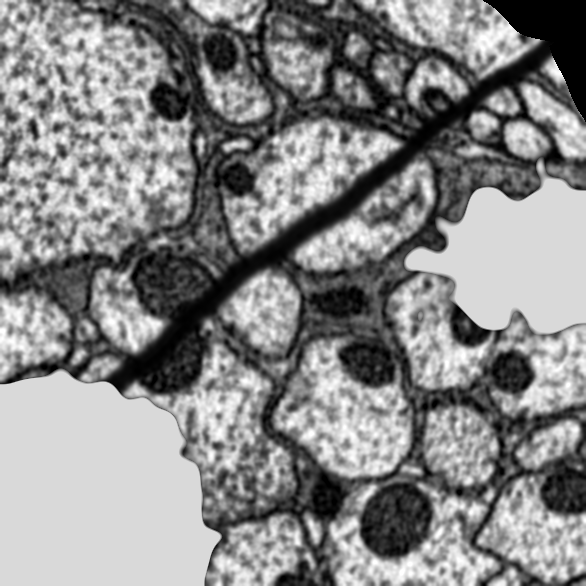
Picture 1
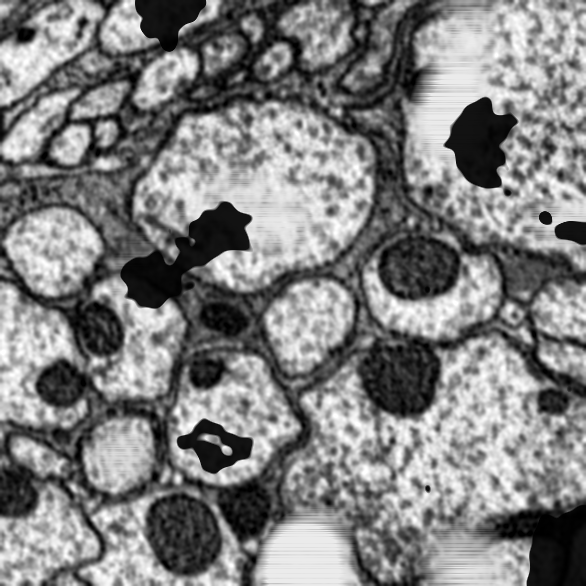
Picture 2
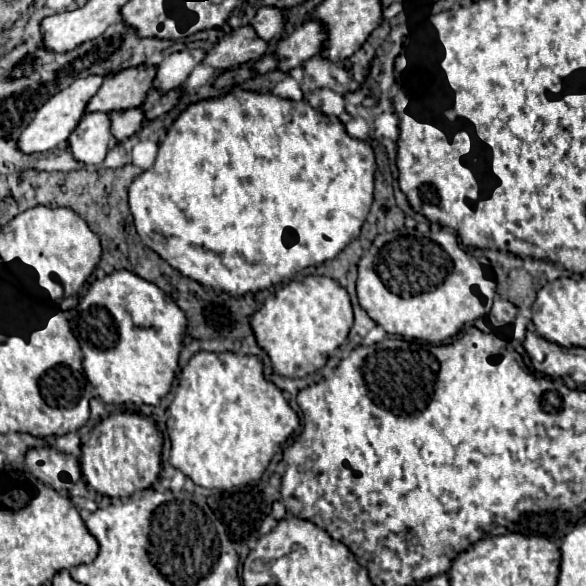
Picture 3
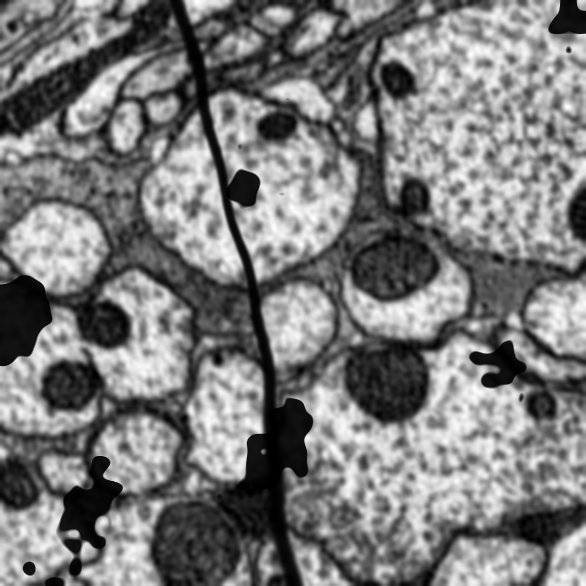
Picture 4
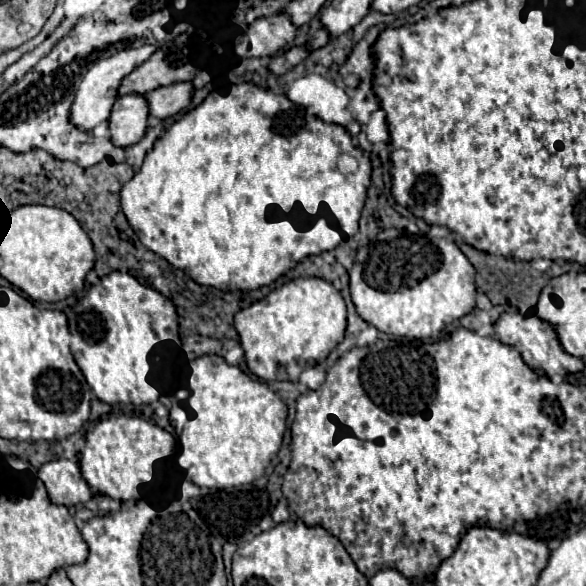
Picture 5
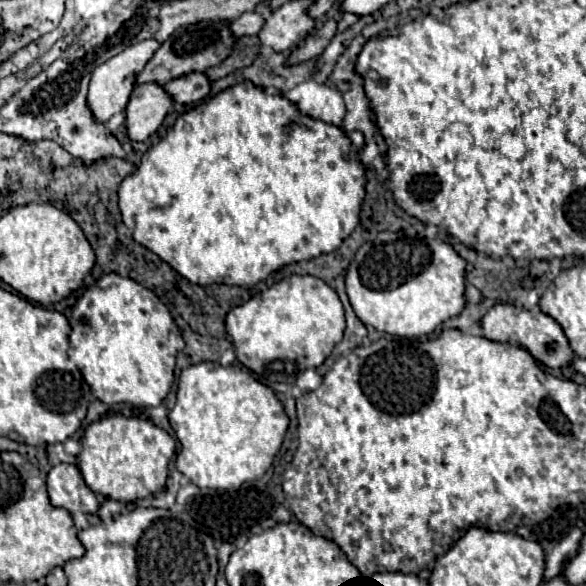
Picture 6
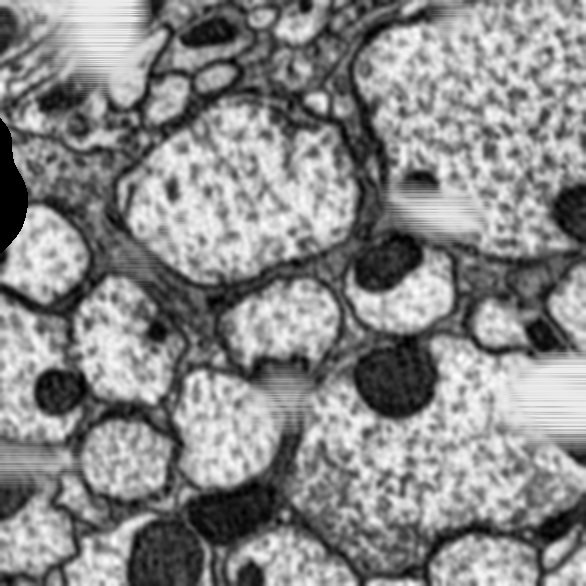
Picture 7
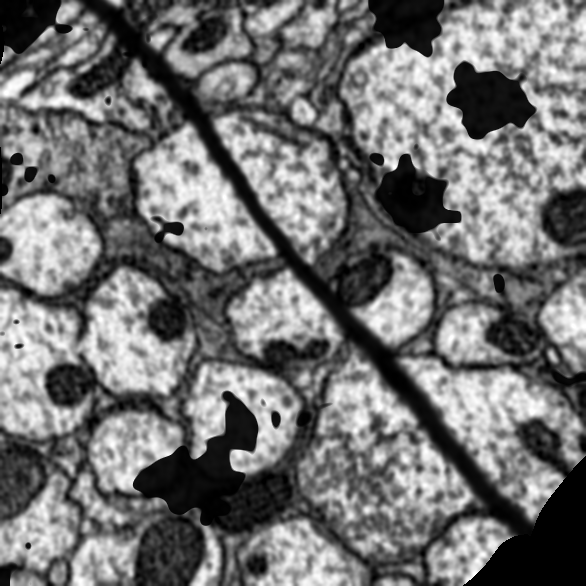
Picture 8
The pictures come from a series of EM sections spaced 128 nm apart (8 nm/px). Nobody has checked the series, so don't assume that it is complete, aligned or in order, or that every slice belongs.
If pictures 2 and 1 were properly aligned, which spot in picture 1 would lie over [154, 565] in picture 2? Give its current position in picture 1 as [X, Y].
[426, 559]

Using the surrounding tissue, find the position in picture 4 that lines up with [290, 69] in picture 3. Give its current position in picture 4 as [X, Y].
[277, 73]

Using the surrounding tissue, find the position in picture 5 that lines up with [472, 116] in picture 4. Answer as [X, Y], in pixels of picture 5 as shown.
[481, 113]

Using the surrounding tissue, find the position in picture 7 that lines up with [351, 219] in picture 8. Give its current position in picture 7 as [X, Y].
[361, 210]

